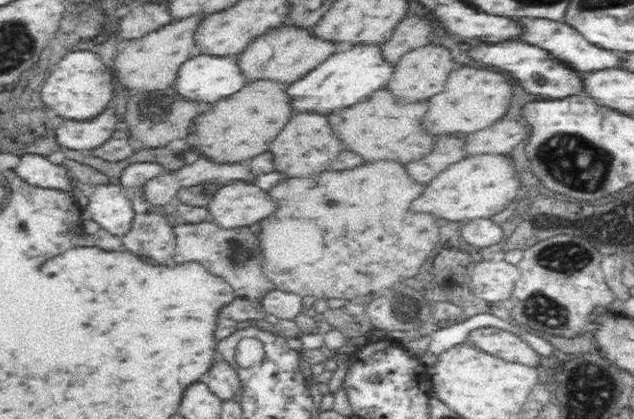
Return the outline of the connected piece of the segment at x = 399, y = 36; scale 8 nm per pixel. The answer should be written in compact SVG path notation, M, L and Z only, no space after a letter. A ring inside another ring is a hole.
M406 17L396 25L392 38L380 46L380 54L385 63L394 66L400 57L428 45L431 32L428 21L420 17Z

